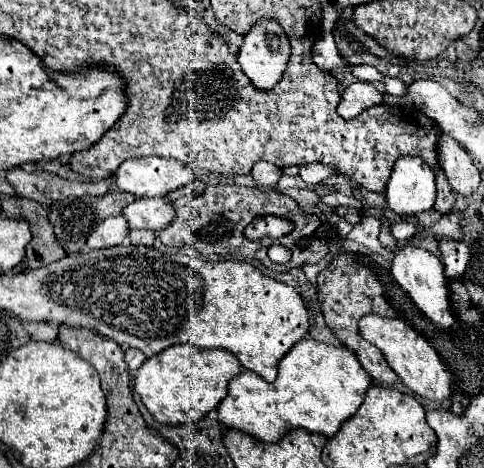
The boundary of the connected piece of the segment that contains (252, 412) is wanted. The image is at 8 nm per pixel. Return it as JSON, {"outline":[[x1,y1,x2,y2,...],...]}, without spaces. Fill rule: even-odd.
{"outline":[[302,339,278,363,278,377,274,383,266,383,260,375,256,375,252,371,242,371,240,375,236,375,232,379,232,383,228,385,228,395,218,405,218,419,224,427,240,429,240,431,256,437,258,441,276,441,296,427,332,437,346,419,356,415,370,383,372,383,372,379,370,379,368,371,360,365,360,361,356,359,356,353,352,349,320,343,314,339]]}

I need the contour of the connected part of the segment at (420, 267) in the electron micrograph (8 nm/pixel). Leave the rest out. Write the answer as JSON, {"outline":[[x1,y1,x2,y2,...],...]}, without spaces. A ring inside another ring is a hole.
{"outline":[[382,215,382,226,379,235,380,243,394,253,392,259,392,275,394,279,400,283,400,287,412,297,412,301,420,307,420,311,432,321,438,323,442,327,450,327,456,319,450,311,450,303,448,303,448,289,446,289,446,275,444,275,444,265,442,261,422,249,422,247,412,247,412,245,404,245,404,247,395,247,396,240,390,233,390,223,388,219],[394,247,394,249,392,249]]}

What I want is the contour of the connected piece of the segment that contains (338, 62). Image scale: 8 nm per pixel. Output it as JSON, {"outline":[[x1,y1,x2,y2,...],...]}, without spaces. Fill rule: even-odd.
{"outline":[[322,31,320,37,312,45,312,59,322,71,336,71,338,67,348,67,348,61,340,55,332,31]]}

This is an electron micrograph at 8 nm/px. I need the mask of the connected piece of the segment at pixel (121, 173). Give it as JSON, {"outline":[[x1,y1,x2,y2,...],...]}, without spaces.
{"outline":[[164,157,126,159,116,169,116,187,134,197,162,197,192,181,192,171,186,163]]}

